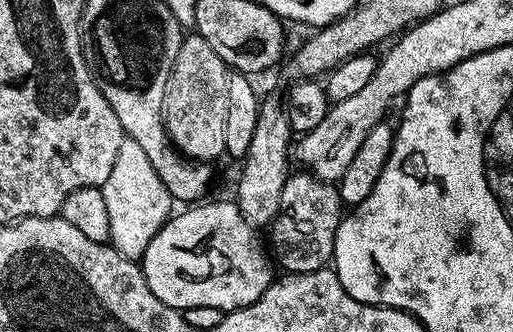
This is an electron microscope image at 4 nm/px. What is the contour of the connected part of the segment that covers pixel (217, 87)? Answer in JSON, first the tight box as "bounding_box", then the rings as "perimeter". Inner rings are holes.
{"bounding_box":[163,33,230,162],"perimeter":[[[187,33],[176,54],[165,88],[163,120],[171,143],[179,152],[203,162],[225,153],[224,133],[227,130],[228,82],[230,69],[204,38]]]}

